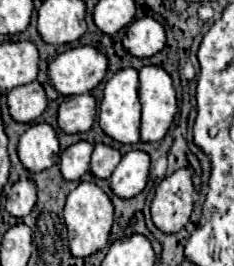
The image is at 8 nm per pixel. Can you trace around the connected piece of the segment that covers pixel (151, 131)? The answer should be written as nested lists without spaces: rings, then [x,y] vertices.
[[[147,65],[139,73],[143,105],[141,141],[161,141],[177,113],[177,93],[171,75],[161,65]]]

